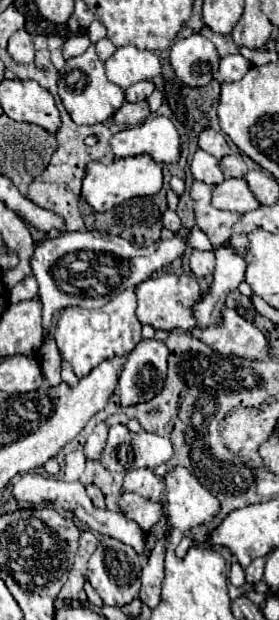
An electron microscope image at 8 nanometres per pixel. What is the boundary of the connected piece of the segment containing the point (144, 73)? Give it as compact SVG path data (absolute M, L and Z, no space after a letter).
M136 46L118 48L106 60L106 76L120 88L128 88L142 80L152 80L160 74L160 60L150 50L138 50Z

